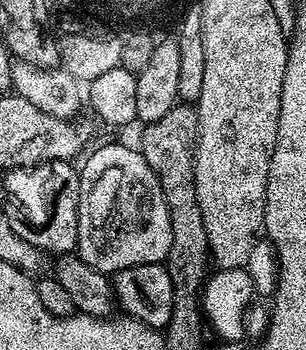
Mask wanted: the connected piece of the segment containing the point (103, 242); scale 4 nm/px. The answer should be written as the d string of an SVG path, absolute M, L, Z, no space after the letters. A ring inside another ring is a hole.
M108 144L80 172L80 217L76 252L97 272L115 274L130 266L167 261L172 231L162 186L135 147Z

